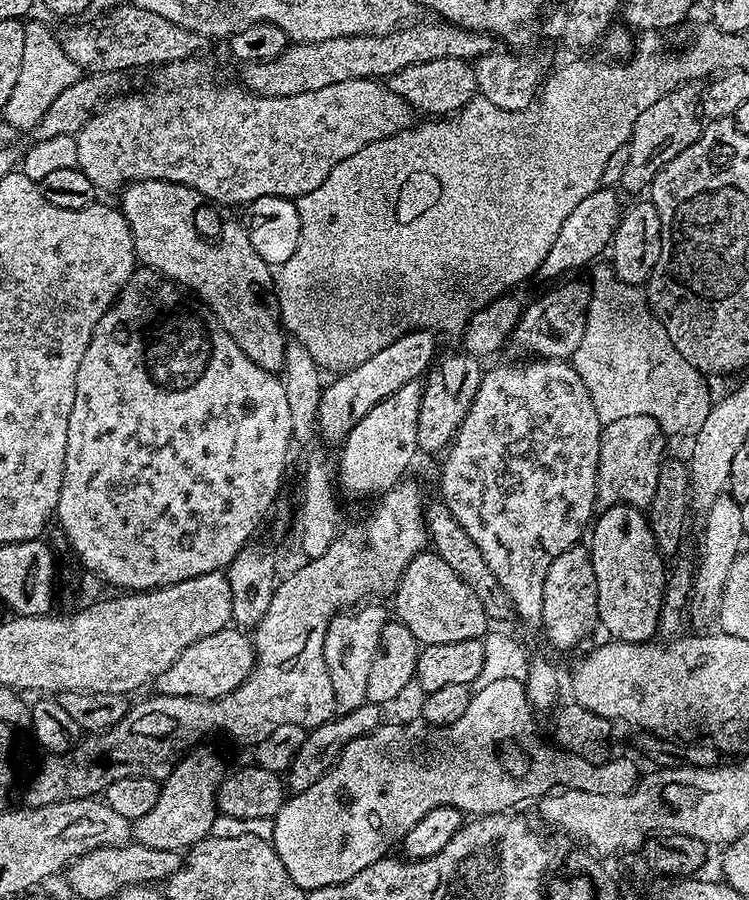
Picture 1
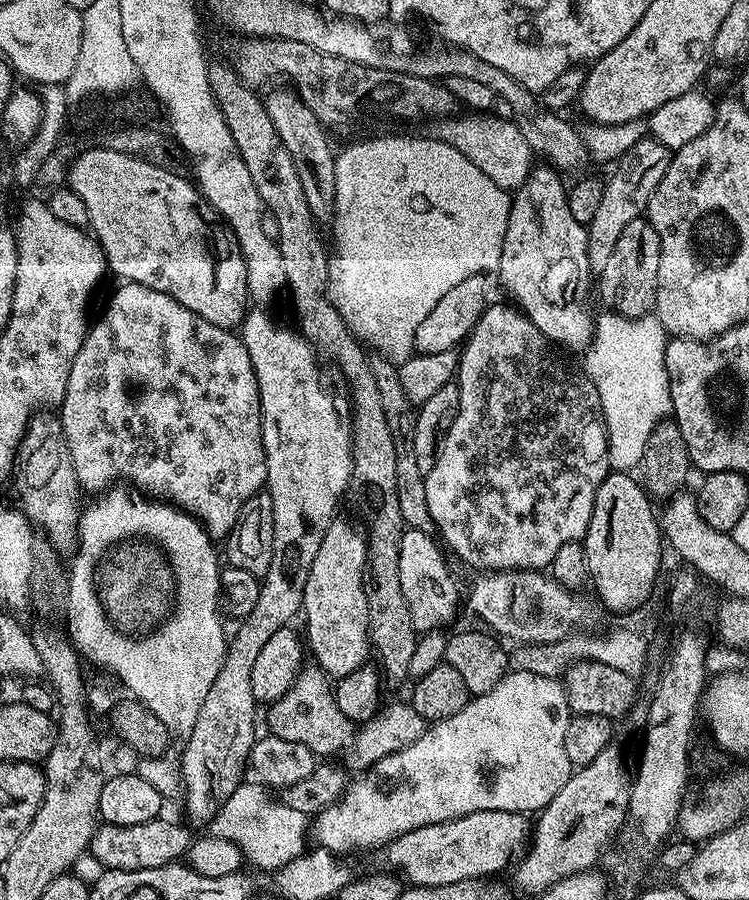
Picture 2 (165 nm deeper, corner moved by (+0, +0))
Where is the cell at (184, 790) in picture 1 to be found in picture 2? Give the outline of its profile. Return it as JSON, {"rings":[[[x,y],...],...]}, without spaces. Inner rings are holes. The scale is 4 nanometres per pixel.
{"rings":[[[253,307],[245,315],[244,323],[239,325],[238,335],[250,354],[250,362],[254,366],[254,374],[260,387],[260,425],[268,475],[266,491],[274,506],[274,554],[270,558],[270,570],[266,570],[260,582],[258,603],[248,616],[237,623],[240,625],[237,626],[236,633],[231,633],[228,650],[224,653],[224,661],[218,670],[218,678],[214,678],[214,686],[210,686],[210,694],[206,694],[202,710],[198,710],[198,722],[194,722],[194,730],[182,744],[180,770],[183,772],[183,807],[188,820],[197,820],[203,826],[215,818],[219,808],[245,779],[248,755],[252,743],[258,738],[258,702],[254,698],[254,686],[250,682],[250,674],[254,674],[254,662],[262,651],[262,646],[270,642],[270,637],[278,634],[278,630],[289,627],[293,623],[292,619],[301,615],[310,566],[314,566],[314,557],[318,555],[318,546],[322,546],[322,538],[326,538],[326,530],[330,530],[333,520],[337,519],[336,507],[339,506],[344,491],[352,484],[352,425],[349,417],[340,413],[335,398],[328,393],[328,388],[320,377],[320,368],[316,365],[316,349],[299,331],[291,327],[288,329],[264,312],[267,311],[263,307]]]}

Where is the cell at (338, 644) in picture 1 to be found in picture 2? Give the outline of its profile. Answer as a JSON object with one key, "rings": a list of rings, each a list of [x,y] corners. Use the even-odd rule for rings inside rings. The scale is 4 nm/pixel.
{"rings":[[[337,518],[330,530],[326,530],[326,538],[322,538],[322,546],[318,546],[318,555],[314,557],[314,566],[310,566],[310,578],[306,578],[302,609],[306,648],[329,678],[354,674],[370,656],[368,611],[362,586],[367,553],[365,533],[361,529],[359,532],[350,521]]]}

